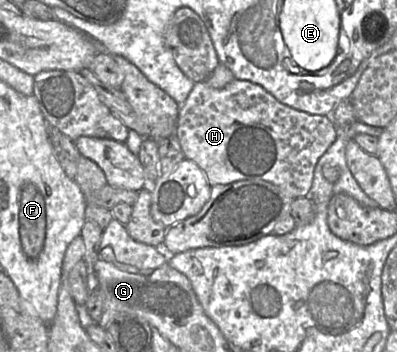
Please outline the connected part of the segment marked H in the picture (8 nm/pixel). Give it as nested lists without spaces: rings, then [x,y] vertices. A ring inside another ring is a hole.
[[[234,79],[221,89],[213,88],[205,81],[195,83],[179,108],[174,136],[179,141],[185,159],[202,169],[211,187],[258,178],[278,186],[286,196],[297,199],[308,195],[315,167],[336,140],[338,128],[330,116],[296,110],[279,102],[260,85]]]

